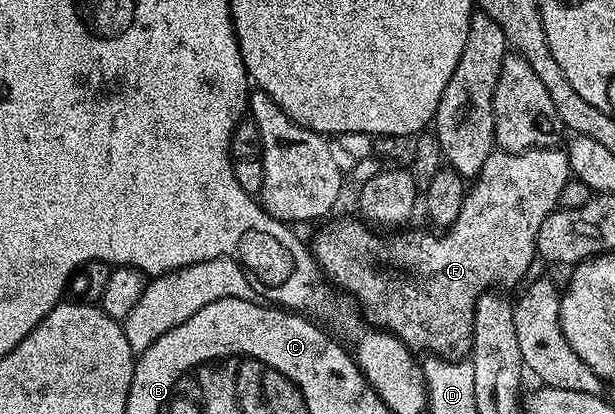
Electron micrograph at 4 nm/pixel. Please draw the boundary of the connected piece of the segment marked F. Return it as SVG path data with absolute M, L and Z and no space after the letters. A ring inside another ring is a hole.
M562 148L526 149L520 153L493 151L464 192L461 215L457 215L455 222L442 231L426 233L423 229L411 228L395 231L386 245L375 234L378 232L374 228L347 215L342 219L333 219L337 221L328 220L328 225L316 235L315 242L310 242L309 248L324 278L336 290L354 299L362 316L370 324L371 321L375 324L372 326L404 341L412 351L424 349L423 353L432 357L458 361L466 358L471 351L477 299L496 286L508 291L530 271L531 264L537 261L537 231L541 231L541 223L545 223L548 215L555 212L561 191L570 180L569 159ZM386 261L407 273L390 273L382 269L379 265Z

